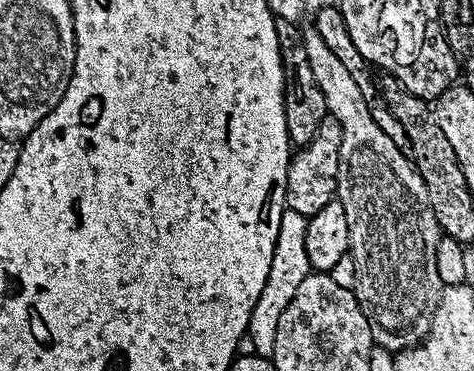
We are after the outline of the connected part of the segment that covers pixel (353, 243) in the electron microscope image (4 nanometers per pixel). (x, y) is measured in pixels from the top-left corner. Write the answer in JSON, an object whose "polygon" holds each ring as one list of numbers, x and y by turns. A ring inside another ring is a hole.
{"polygon":[[315,29,306,30,304,37,307,61,311,61,311,73,315,73,315,81,325,98,325,110,335,117,342,129,335,195,347,212,347,253,355,261,355,281,351,290,369,319,374,344,378,348,386,347,390,353,405,351,408,347,416,347,429,334,433,314,439,305,443,284,439,265,435,265,435,249,443,232,435,221,431,201,427,201,427,185,423,185,423,177,417,172,414,160,406,152,395,149,391,137,375,125,371,109,367,109,365,94,347,65,327,49,327,41,323,41]]}

